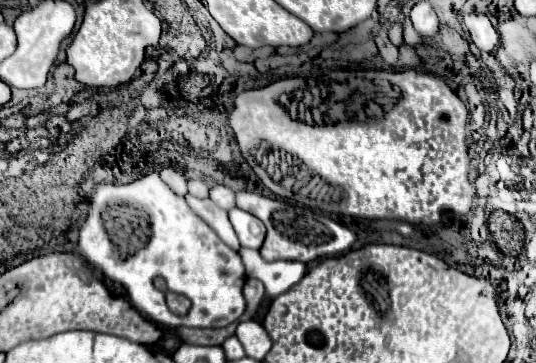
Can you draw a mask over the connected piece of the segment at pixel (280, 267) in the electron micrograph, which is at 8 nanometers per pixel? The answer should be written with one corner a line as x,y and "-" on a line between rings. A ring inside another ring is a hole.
241,248
239,254
247,268
247,276
261,280
265,284
265,294
271,300
295,286
307,270
307,266
301,262
265,262
257,250
249,248

